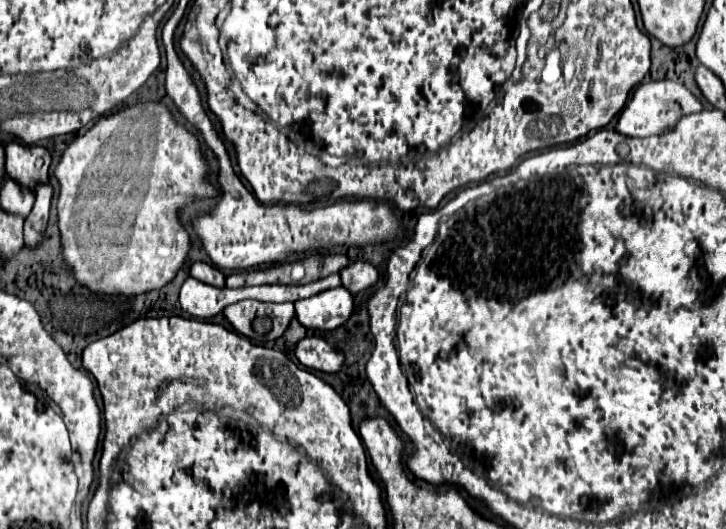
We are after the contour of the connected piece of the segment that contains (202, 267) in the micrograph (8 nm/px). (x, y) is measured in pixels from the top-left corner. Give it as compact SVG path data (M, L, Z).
M198 261L198 263L192 265L190 275L192 275L194 279L206 283L206 285L212 285L212 287L224 287L224 281L226 281L226 277L224 277L218 269L214 269L212 265L202 263L202 261Z

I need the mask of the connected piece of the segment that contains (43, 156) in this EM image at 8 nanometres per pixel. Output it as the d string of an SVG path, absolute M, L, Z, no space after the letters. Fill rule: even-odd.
M10 143L6 147L6 173L20 187L36 191L36 185L48 183L50 153L36 145Z

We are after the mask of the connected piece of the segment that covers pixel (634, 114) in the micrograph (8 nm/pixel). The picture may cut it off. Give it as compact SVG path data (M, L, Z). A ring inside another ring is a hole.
M650 81L636 87L632 99L628 101L626 109L620 113L616 131L626 137L652 137L668 133L680 117L702 111L700 101L684 87L674 81Z

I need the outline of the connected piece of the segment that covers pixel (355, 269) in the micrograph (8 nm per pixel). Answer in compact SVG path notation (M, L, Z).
M356 261L350 263L346 269L342 269L340 277L342 277L342 287L346 287L352 295L356 295L378 281L378 271L366 261Z

